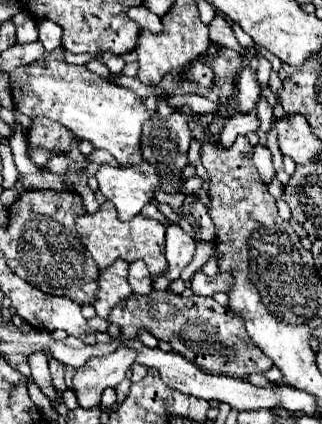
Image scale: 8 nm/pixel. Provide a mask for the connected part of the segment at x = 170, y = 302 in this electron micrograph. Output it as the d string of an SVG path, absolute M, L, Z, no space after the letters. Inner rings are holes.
M152 291L148 295L132 293L120 307L112 309L108 315L107 333L113 339L134 339L138 329L146 329L156 339L170 343L174 353L180 353L196 367L228 375L228 377L246 377L250 373L266 373L274 363L268 359L260 347L256 347L244 327L244 321L232 313L228 307L218 305L212 297L182 297L172 291ZM214 313L220 313L214 317Z

